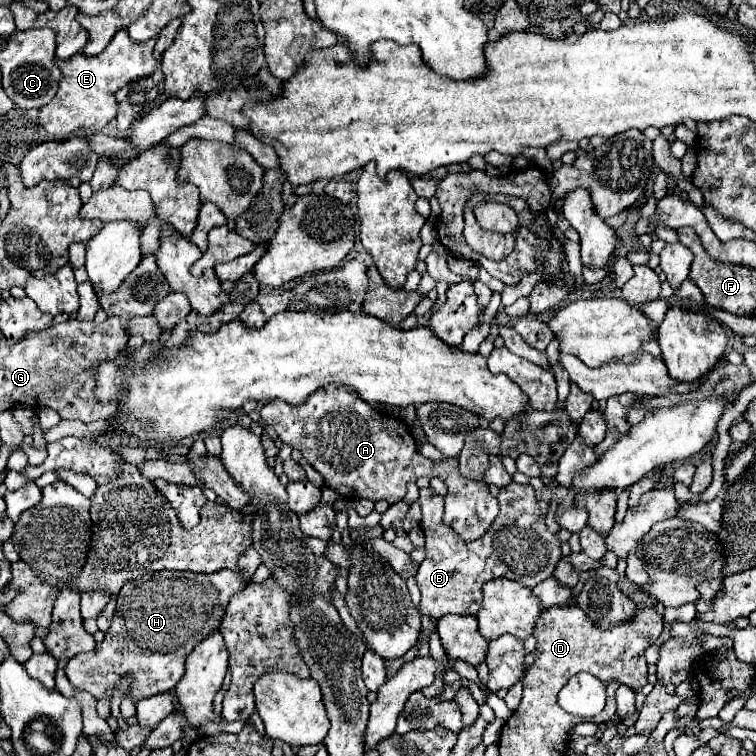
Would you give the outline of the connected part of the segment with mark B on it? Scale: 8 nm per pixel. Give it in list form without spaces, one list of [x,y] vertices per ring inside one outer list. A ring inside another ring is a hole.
[[[511,482],[501,488],[499,514],[489,532],[475,542],[463,542],[449,526],[443,524],[443,496],[433,488],[419,490],[421,504],[421,530],[425,534],[427,556],[419,564],[417,584],[421,590],[421,602],[417,610],[433,620],[445,614],[477,614],[483,600],[483,584],[493,578],[509,578],[527,588],[537,586],[553,574],[553,568],[561,560],[561,540],[549,532],[545,518],[539,510],[535,490],[529,484]]]

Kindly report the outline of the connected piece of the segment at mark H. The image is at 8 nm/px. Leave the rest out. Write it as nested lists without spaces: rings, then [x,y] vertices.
[[[251,546],[245,554],[239,556],[239,564],[235,570],[221,570],[213,574],[195,574],[195,572],[153,572],[139,580],[127,582],[121,592],[117,594],[117,610],[111,620],[111,628],[105,634],[105,640],[97,644],[93,652],[83,652],[73,656],[73,660],[67,662],[65,674],[67,678],[81,690],[93,694],[97,700],[111,700],[113,692],[117,690],[119,682],[127,676],[131,676],[131,686],[127,688],[127,696],[133,698],[133,702],[139,702],[143,698],[155,696],[159,692],[167,692],[175,688],[175,684],[181,680],[185,672],[185,658],[187,654],[201,642],[205,636],[215,632],[221,624],[221,618],[225,614],[227,602],[231,596],[241,592],[253,578],[255,570],[261,566],[261,554]]]

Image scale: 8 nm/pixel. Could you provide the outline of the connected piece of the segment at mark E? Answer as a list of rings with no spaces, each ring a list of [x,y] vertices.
[[[123,28],[113,36],[109,46],[99,56],[85,58],[83,54],[75,54],[67,60],[57,60],[57,66],[63,72],[63,80],[55,98],[39,110],[41,126],[55,140],[65,140],[71,136],[79,136],[81,132],[95,132],[105,128],[117,116],[115,92],[133,80],[153,76],[153,72],[161,68],[161,62],[153,54],[155,44],[157,38],[137,44]]]

